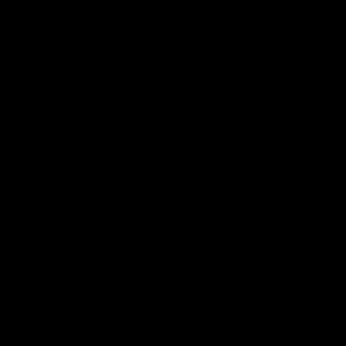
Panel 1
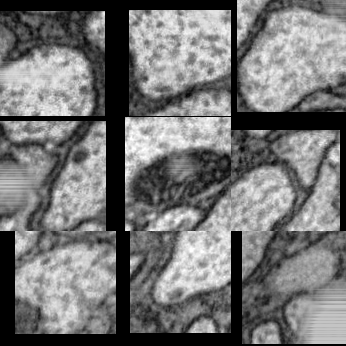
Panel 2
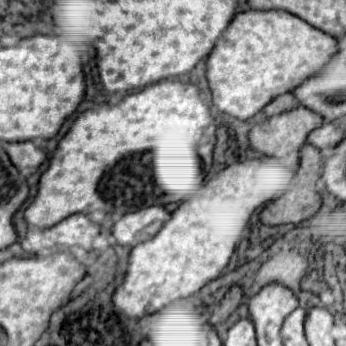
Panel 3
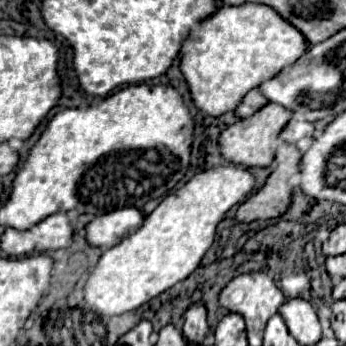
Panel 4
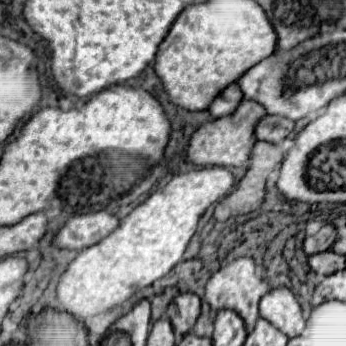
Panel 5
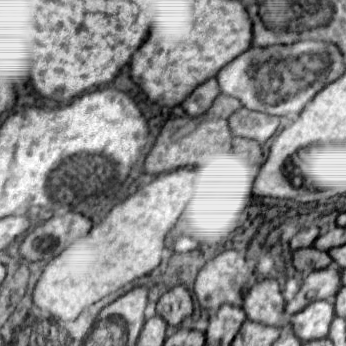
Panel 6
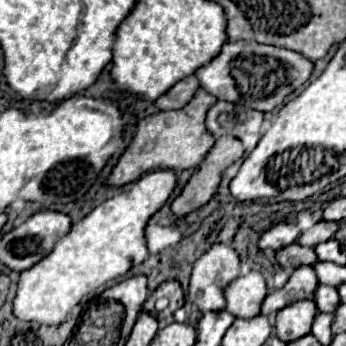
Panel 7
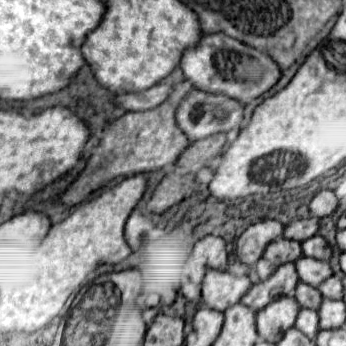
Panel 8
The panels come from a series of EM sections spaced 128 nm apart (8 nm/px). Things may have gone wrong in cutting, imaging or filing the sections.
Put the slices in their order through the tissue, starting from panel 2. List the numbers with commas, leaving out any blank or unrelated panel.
2, 3, 4, 5, 6, 7, 8

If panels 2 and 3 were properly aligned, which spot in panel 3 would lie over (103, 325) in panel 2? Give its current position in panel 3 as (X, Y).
(89, 338)

